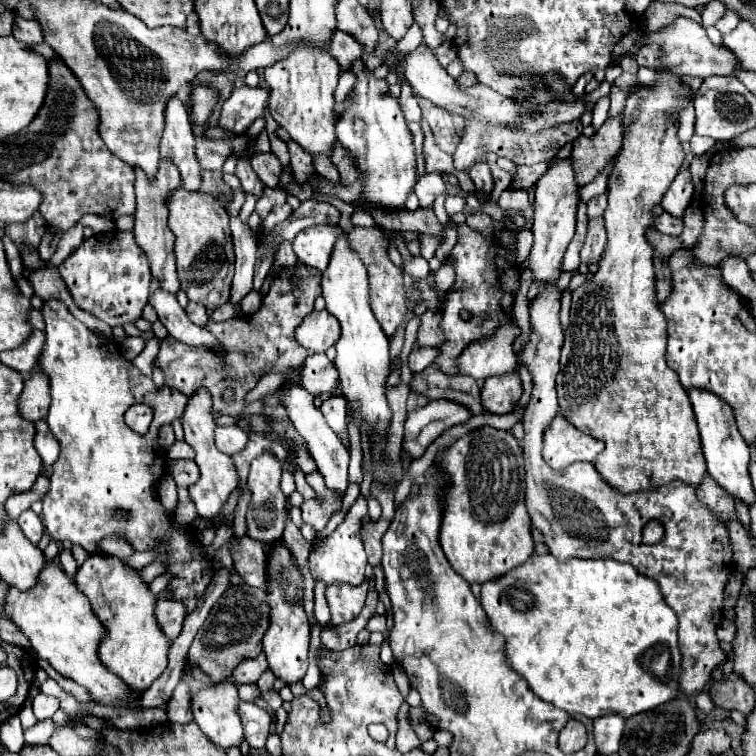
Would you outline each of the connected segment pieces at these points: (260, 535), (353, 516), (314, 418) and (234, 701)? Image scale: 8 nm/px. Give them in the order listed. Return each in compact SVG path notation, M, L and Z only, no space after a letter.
M262 453L260 457L256 457L250 465L250 475L248 475L248 489L250 489L250 505L248 505L248 513L246 513L246 535L266 547L276 545L282 539L282 533L286 529L286 495L280 489L280 473L282 473L282 463L270 455L270 453Z
M358 497L358 501L352 505L352 509L346 513L344 521L338 525L338 529L322 543L314 545L314 551L310 555L310 571L314 575L314 579L322 579L324 583L352 583L352 585L362 585L364 581L364 571L368 565L366 559L366 551L360 539L360 519L368 513L366 501L362 497Z
M290 387L290 389L284 389L280 393L280 397L282 397L282 403L286 405L290 421L294 423L296 431L304 437L304 441L308 445L308 451L310 451L312 459L316 461L318 471L324 477L326 487L332 489L338 497L344 497L344 493L348 489L348 461L350 461L348 449L342 445L342 441L336 437L336 433L328 427L328 423L324 421L320 409L314 405L314 397L306 389Z
M183 676L182 680L189 684L193 718L198 723L198 727L202 729L202 733L206 733L206 737L210 737L210 741L214 741L214 745L218 745L218 749L222 749L222 751L228 751L230 747L238 747L244 739L240 717L236 713L236 705L240 703L238 685L224 681L220 685L207 686L187 678L187 676Z

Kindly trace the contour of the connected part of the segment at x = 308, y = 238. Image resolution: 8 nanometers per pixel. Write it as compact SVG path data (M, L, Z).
M314 225L300 231L292 243L298 261L324 271L330 261L330 253L334 251L334 241L338 241L342 233L340 225Z

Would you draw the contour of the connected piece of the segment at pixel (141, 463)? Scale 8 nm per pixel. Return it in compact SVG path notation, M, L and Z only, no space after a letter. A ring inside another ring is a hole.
M46 301L42 307L42 315L46 321L46 345L40 355L40 367L42 371L50 377L51 403L46 417L46 422L50 431L56 435L60 441L60 457L52 465L54 475L50 479L50 493L42 499L42 521L52 539L66 537L74 545L80 545L82 549L88 551L88 555L100 553L102 557L112 557L110 553L102 551L98 547L98 541L106 537L122 537L132 545L134 551L144 553L144 551L156 551L162 541L166 539L166 563L168 563L168 573L172 575L166 591L170 593L172 601L180 601L186 607L186 613L192 613L202 599L206 587L212 581L214 575L214 565L210 559L202 557L200 543L198 539L184 527L174 533L170 529L174 527L174 515L176 509L168 511L162 501L156 495L158 483L162 475L166 473L166 451L158 445L158 431L164 423L172 423L174 419L180 419L188 397L180 393L178 389L170 389L168 385L156 387L154 381L146 375L140 373L140 369L130 363L130 359L124 357L122 349L118 347L116 341L104 339L78 319L74 319L66 305L62 301ZM130 405L148 405L154 411L154 419L150 425L150 431L146 435L138 435L124 423L124 413ZM116 513L128 513L128 519L118 519Z

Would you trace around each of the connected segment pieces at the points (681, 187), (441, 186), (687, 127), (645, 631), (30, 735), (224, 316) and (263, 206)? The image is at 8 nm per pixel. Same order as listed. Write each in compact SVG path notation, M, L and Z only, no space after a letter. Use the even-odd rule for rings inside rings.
M680 171L676 175L676 179L672 181L670 189L666 191L666 197L662 199L662 207L666 213L670 213L672 217L682 217L690 199L694 193L694 185L690 181L690 173L688 171Z
M428 173L424 177L418 177L418 181L414 185L414 193L416 193L422 209L432 209L436 197L446 193L446 183L438 173Z
M686 105L686 109L682 109L682 113L680 113L678 139L680 139L680 143L688 143L692 135L694 135L694 107Z
M550 553L546 555L532 555L526 563L514 567L510 573L504 573L502 577L494 579L494 581L486 581L482 583L482 591L480 591L480 605L486 613L488 625L492 631L496 631L498 635L504 637L504 661L506 665L510 665L520 677L526 679L526 683L530 685L530 689L534 689L534 693L548 701L554 703L558 709L566 711L566 713L578 713L590 719L596 719L600 715L620 715L624 719L654 709L670 699L674 699L678 695L678 675L680 675L680 651L678 651L678 619L674 615L674 611L664 603L664 597L660 593L660 587L654 579L640 575L632 565L626 563L618 563L614 559L568 559L568 561L558 561L554 559Z
M52 719L46 721L38 721L34 727L30 727L24 737L26 737L26 745L30 747L38 747L38 745L48 745L50 733L54 733L54 725Z
M226 303L218 307L210 317L211 319L214 319L214 321L225 321L232 318L239 318L243 315L244 314L240 308Z
M266 187L264 195L256 203L254 211L264 219L276 205L284 205L284 203L286 203L286 193L282 189L270 189L270 187Z

